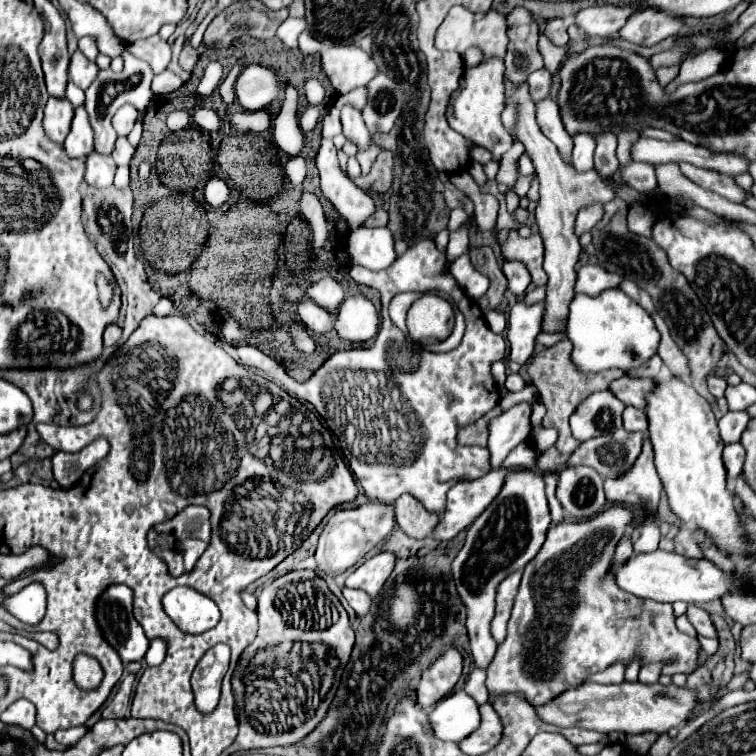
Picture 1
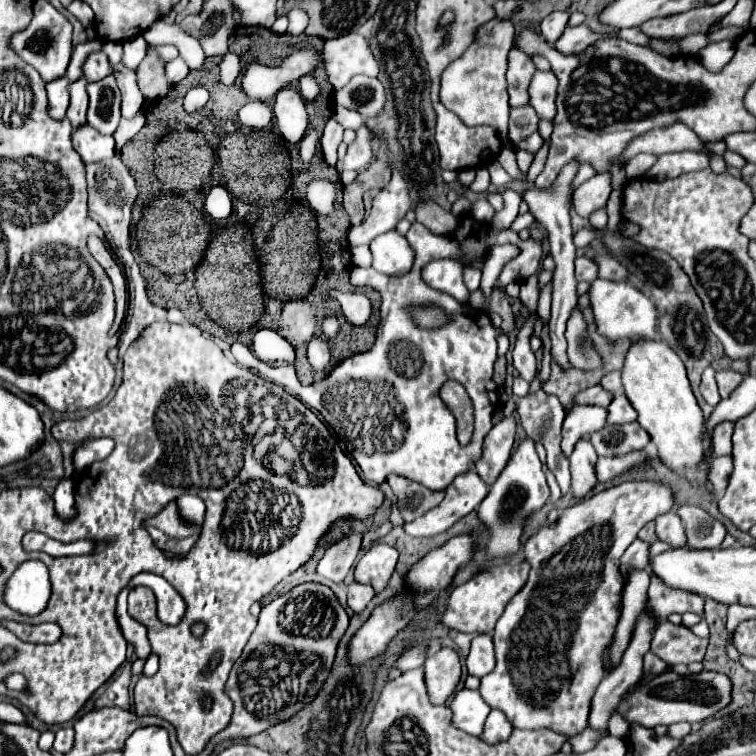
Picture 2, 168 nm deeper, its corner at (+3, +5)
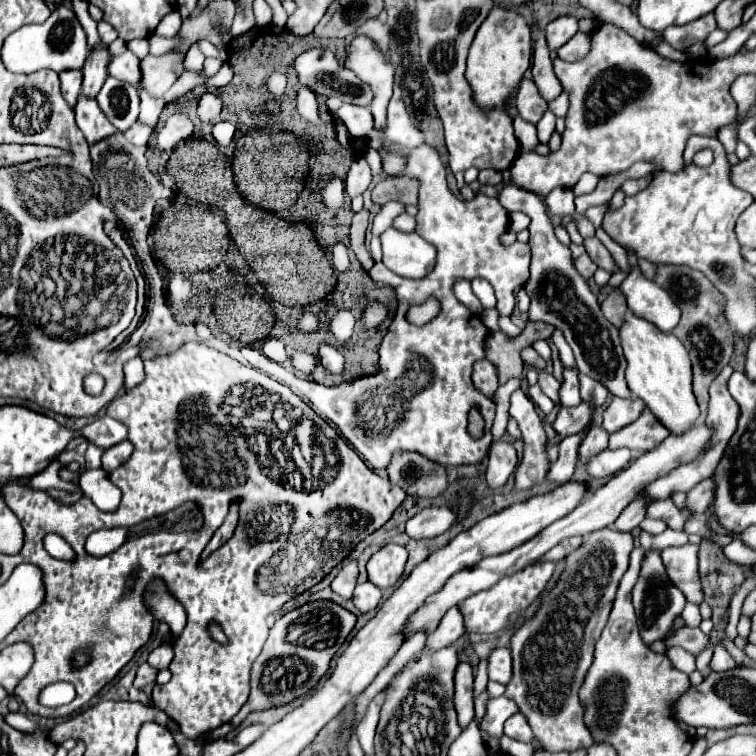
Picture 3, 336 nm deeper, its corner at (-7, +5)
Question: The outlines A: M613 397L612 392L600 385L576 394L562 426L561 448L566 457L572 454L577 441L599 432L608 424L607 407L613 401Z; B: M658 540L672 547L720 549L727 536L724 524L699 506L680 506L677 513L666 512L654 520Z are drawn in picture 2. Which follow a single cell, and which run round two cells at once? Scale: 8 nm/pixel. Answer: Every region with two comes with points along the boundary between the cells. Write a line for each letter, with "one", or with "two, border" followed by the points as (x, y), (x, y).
A: two, border (573, 405), (596, 404), (606, 408)
B: two, border (677, 513), (686, 533), (686, 546)

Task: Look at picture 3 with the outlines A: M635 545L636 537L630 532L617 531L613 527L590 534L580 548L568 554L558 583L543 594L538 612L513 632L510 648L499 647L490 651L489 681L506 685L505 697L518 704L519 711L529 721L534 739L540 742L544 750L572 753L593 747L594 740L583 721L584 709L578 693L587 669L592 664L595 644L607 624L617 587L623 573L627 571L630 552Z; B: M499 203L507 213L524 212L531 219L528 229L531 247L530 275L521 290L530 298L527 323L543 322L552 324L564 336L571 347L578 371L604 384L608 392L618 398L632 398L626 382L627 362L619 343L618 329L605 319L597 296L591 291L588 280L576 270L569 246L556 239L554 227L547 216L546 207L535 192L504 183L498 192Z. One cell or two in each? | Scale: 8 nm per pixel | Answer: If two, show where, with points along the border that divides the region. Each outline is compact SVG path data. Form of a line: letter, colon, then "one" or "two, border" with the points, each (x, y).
A: two, border (509, 648), (512, 673), (506, 685)
B: one

